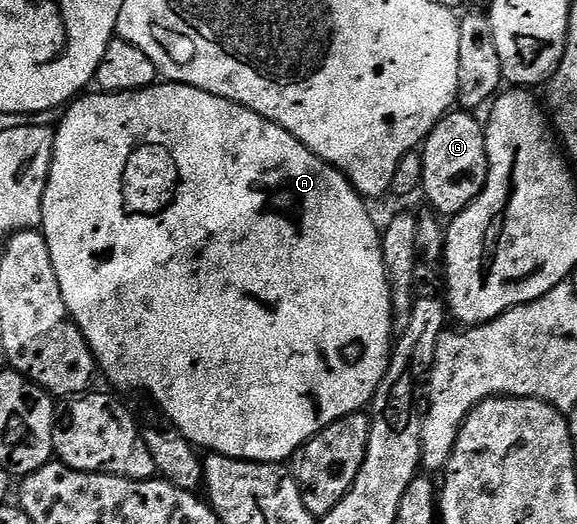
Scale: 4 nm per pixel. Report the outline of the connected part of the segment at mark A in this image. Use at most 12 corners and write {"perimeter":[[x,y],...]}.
{"perimeter":[[85,92],[45,235],[96,365],[292,459],[370,405],[381,230],[271,120]]}

